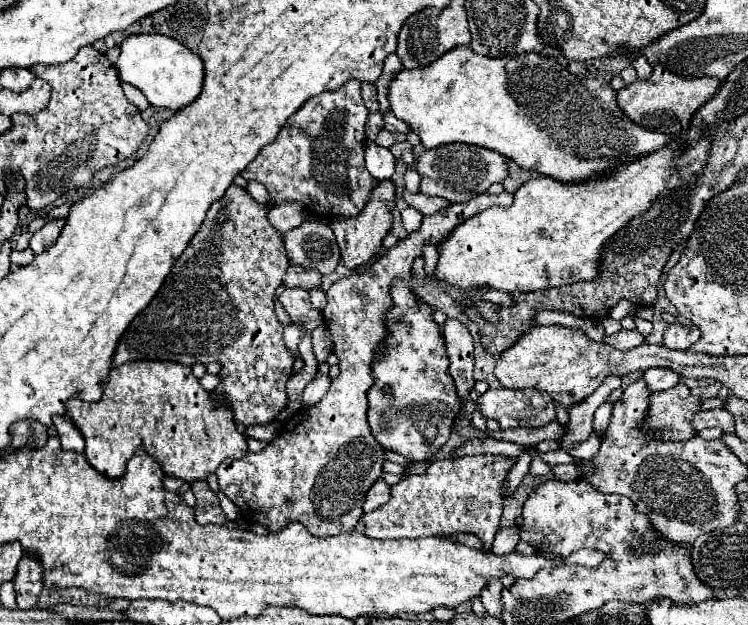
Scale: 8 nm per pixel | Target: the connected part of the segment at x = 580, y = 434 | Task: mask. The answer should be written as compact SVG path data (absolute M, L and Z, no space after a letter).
M609 376L589 398L585 398L581 404L577 404L569 410L569 416L571 416L569 434L563 436L563 440L561 440L563 450L569 450L573 444L585 440L593 432L591 424L593 424L595 408L601 406L609 398L609 394L619 386L621 386L621 378L619 376Z

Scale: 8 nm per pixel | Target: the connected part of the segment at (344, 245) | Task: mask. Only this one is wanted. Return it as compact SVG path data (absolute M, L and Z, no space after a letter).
M381 182L373 194L369 204L363 208L363 212L355 218L335 218L333 220L333 232L337 236L337 244L341 248L341 260L349 262L349 270L357 270L359 266L367 264L377 250L381 248L381 242L385 234L391 230L391 210L393 210L393 198L395 198L395 186L393 182Z

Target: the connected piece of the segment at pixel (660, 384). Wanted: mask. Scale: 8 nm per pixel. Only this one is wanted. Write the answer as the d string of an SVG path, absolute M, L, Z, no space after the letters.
M649 368L649 370L645 370L643 378L645 378L647 386L649 386L653 392L655 392L655 390L673 388L673 386L677 386L677 382L679 382L679 376L677 376L673 370L669 370L669 368Z

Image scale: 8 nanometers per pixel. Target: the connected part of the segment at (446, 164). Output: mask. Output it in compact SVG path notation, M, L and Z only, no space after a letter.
M445 144L441 148L425 150L417 158L417 172L421 176L419 192L425 196L441 196L449 202L467 202L477 194L489 190L491 184L503 182L507 176L507 158L497 156L497 152L469 146L469 144Z

